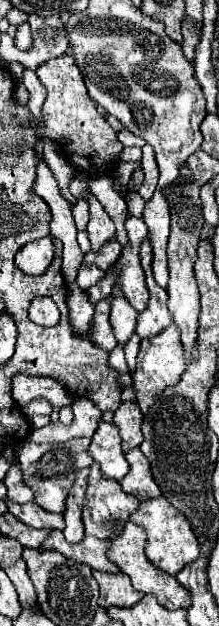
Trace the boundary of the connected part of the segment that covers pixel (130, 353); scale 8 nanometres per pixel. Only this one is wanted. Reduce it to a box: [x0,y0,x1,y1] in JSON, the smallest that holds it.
[125,335,141,375]

